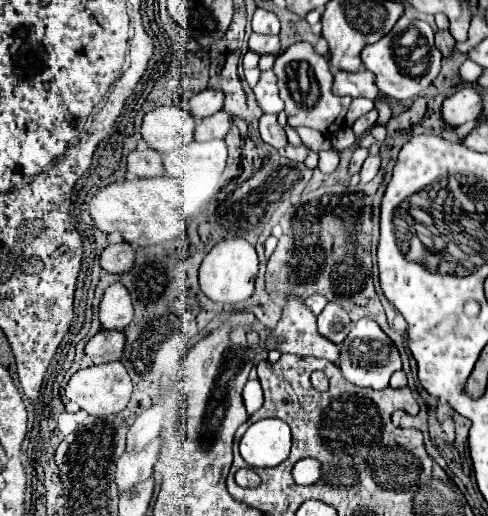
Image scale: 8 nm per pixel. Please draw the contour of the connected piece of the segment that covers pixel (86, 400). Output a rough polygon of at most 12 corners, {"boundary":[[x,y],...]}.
{"boundary":[[120,362],[78,370],[66,396],[90,416],[122,412],[132,382]]}

